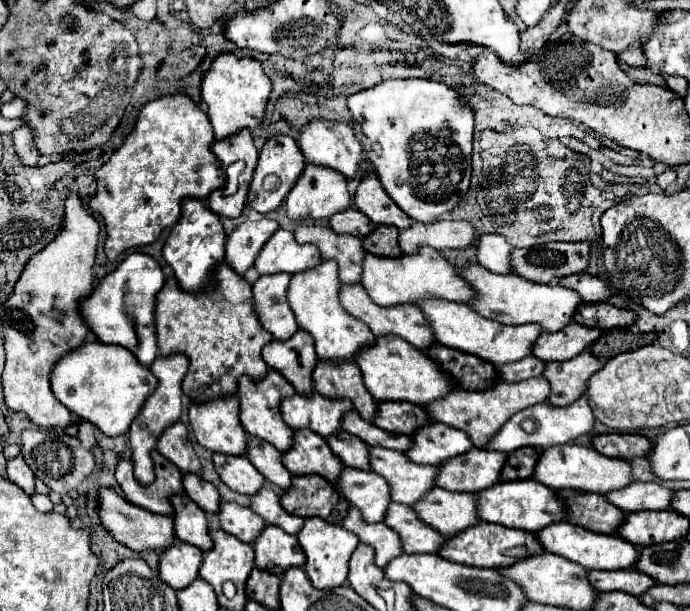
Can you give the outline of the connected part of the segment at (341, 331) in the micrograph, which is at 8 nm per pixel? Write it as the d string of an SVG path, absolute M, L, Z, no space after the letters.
M322 261L318 269L310 269L310 273L296 273L288 287L288 303L296 315L296 323L300 329L312 335L318 359L330 363L356 363L356 357L370 345L374 345L374 335L362 321L350 317L342 309L340 303L340 279L336 261Z

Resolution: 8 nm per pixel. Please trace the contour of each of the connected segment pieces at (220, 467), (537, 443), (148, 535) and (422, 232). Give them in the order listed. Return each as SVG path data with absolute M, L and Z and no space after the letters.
M214 453L214 467L220 475L220 479L238 493L254 495L264 487L264 477L258 473L258 469L248 461L248 457L230 457Z
M586 395L576 399L568 407L554 407L550 403L538 403L528 409L522 409L520 413L510 417L510 421L506 421L506 425L496 433L496 437L492 437L492 441L486 445L486 449L504 451L504 453L512 453L514 449L520 449L520 447L548 449L552 445L564 445L568 441L578 439L580 435L590 433L594 429L594 423L596 423L596 419L592 415Z
M100 489L100 505L98 505L98 513L102 519L102 525L114 535L116 541L124 543L126 547L130 547L132 551L156 551L162 553L166 551L170 545L174 545L176 535L174 535L174 521L168 515L156 515L146 511L144 507L132 505L130 501L126 501L124 497L120 497L114 489Z
M442 219L434 225L416 223L400 233L400 249L414 253L420 245L434 249L466 249L478 239L478 229L468 221Z

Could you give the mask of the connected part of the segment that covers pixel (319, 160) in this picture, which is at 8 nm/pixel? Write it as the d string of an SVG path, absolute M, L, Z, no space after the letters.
M312 121L302 131L302 135L298 139L298 145L300 145L300 151L304 153L306 161L312 163L312 165L334 169L334 171L342 173L346 179L352 179L360 171L360 161L362 161L364 149L362 149L360 141L356 139L352 127L348 127L344 123L336 123L336 121Z

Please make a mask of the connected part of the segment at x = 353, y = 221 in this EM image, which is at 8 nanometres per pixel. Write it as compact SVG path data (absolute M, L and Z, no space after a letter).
M348 209L346 213L338 213L330 219L330 227L338 233L338 235L354 235L358 239L364 239L368 233L372 233L376 229L376 225L360 211L356 209Z

